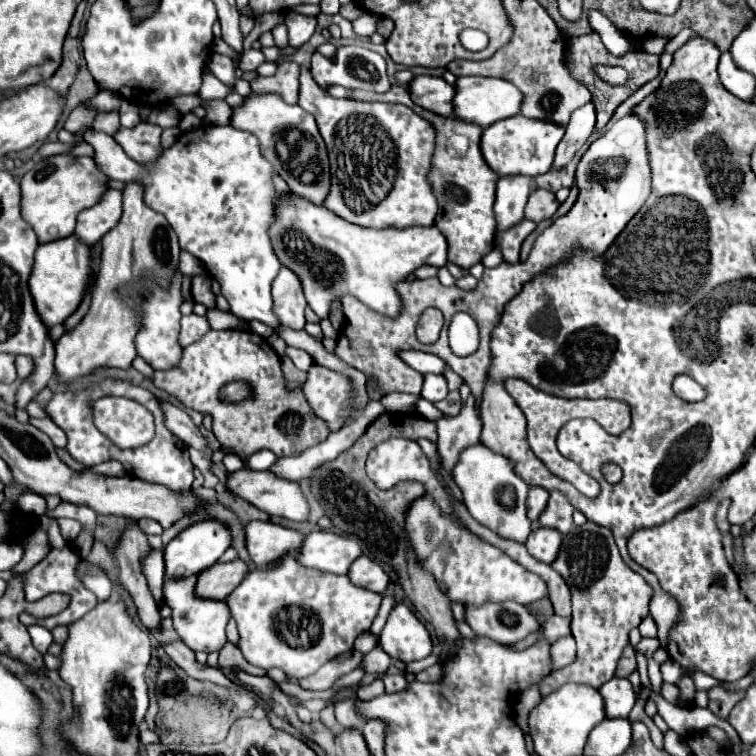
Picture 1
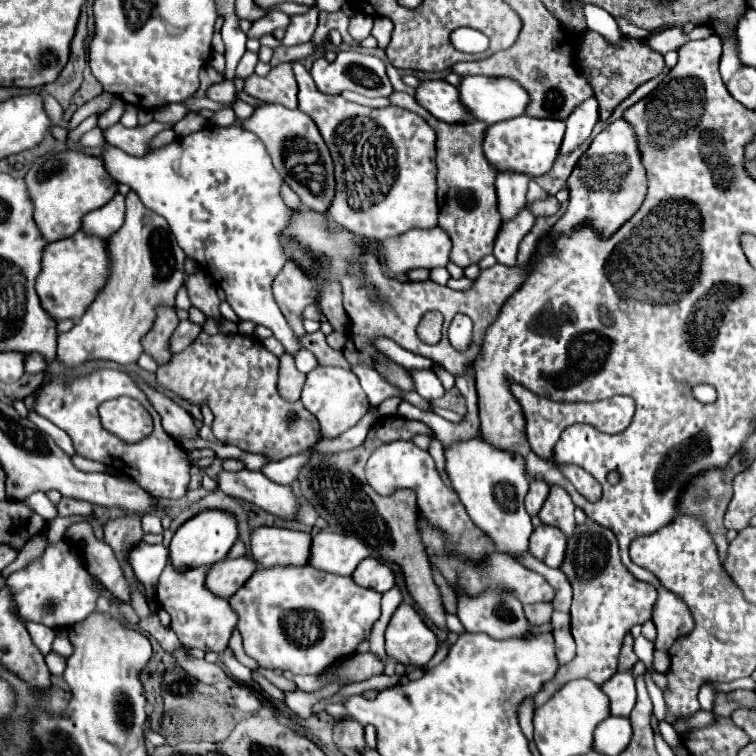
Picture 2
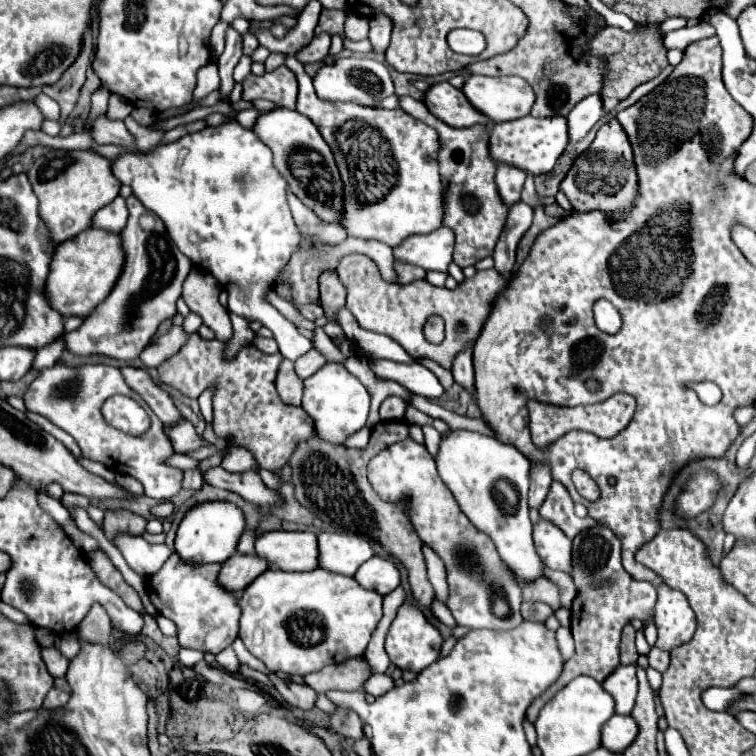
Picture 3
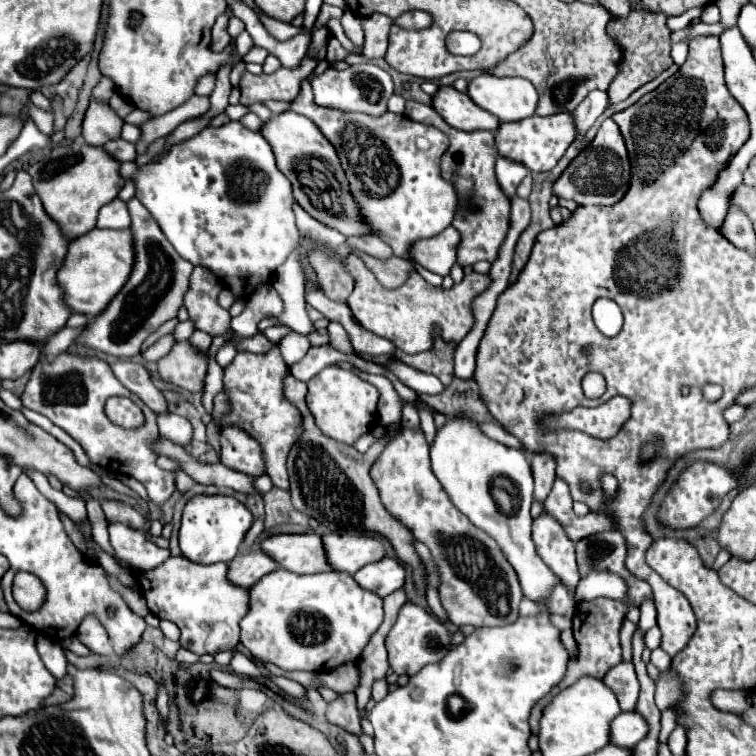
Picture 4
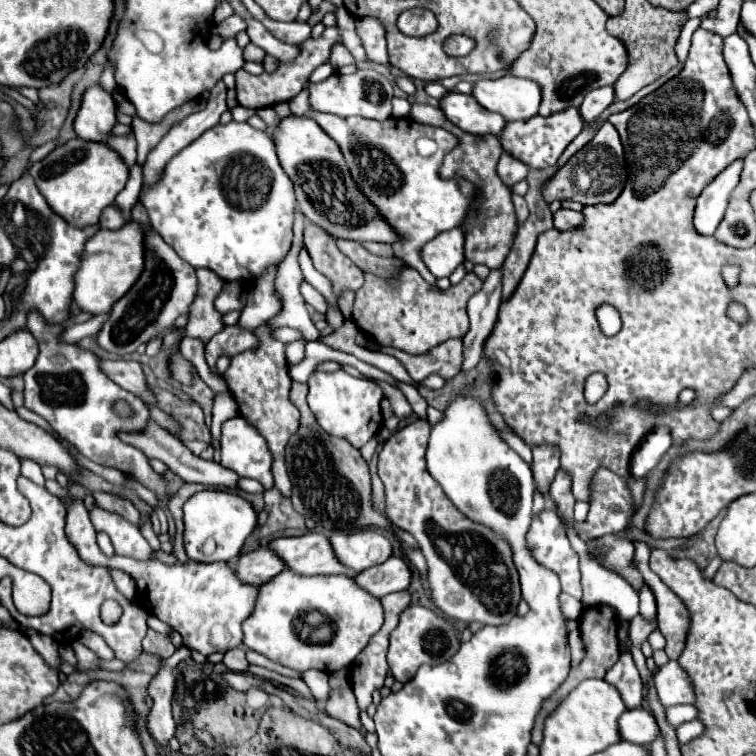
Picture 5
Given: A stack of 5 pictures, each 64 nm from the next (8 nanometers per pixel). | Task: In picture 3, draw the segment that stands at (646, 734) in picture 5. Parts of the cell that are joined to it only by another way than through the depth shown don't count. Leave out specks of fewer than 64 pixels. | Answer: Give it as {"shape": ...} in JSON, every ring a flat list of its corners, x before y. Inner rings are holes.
{"shape":[[612,716,602,728,602,746,610,752,624,752,638,736,638,724,632,716]]}

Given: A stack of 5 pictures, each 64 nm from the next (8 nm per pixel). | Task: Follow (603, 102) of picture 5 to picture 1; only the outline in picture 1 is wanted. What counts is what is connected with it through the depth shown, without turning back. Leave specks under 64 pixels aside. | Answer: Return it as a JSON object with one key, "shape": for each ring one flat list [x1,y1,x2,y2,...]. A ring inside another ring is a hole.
{"shape":[[588,102,582,108,572,112,570,122,566,124,566,134,564,134,562,142,556,148,554,168,562,168,562,166,566,166,572,160,576,150,580,150,582,144,594,132,594,124,596,124,596,112,594,112,594,104,592,102]]}

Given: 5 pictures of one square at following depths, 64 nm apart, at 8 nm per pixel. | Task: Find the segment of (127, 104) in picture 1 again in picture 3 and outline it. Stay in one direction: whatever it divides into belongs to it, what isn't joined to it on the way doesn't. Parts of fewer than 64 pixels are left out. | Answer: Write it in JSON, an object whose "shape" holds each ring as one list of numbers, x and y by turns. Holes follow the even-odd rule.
{"shape":[[128,116,124,122,126,122,128,132,134,134,134,140,136,140,136,146,138,146,140,152,150,150,150,148,156,146,156,144,162,140,162,136,164,136,164,132,154,132,154,130,150,130,150,128,146,128,146,126,140,126,140,124,134,122,130,116]]}

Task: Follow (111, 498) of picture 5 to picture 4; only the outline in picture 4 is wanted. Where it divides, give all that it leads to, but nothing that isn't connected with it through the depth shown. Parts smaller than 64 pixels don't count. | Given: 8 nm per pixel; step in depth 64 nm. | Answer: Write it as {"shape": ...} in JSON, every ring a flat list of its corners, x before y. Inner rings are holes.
{"shape":[[100,500,100,506,102,506,106,518,112,520,112,522,122,522,122,524,128,524,132,528,142,528,144,526,144,516,126,502]]}

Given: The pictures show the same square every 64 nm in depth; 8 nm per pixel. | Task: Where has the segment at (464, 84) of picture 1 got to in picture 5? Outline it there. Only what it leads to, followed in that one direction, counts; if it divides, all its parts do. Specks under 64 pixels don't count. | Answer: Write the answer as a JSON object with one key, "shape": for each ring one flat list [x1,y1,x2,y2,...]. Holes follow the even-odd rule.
{"shape":[[502,76,496,80,480,80,474,86,474,98,490,112,502,114,508,122,526,120,538,114,542,92,534,80,518,76]]}

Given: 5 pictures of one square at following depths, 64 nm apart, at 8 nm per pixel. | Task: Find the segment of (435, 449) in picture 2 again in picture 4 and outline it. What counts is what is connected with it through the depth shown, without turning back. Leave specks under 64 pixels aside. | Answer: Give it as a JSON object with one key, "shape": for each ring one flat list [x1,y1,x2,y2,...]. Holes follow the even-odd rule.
{"shape":[[420,408,420,410,418,410,418,414,420,414,420,424,422,424,422,430,424,430,424,434,426,434,428,442,432,442,432,440,434,440,434,436,436,436,436,426,434,426,432,414,430,414,428,410,424,410,424,408]]}

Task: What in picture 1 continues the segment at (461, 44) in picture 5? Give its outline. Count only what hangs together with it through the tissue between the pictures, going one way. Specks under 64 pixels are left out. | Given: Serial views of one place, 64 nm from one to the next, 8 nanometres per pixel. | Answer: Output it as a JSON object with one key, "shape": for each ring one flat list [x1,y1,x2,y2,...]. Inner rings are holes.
{"shape":[[466,28,466,32,460,32,460,44,466,48,466,50,484,50,486,44,488,44,488,36,484,32,478,32,478,30,470,30]]}

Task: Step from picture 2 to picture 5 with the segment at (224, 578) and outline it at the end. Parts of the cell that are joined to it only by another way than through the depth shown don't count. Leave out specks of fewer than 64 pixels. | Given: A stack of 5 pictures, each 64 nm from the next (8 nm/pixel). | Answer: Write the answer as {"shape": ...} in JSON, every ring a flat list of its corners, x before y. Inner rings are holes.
{"shape":[[268,546,256,548,248,554,240,556,238,564,238,578,242,578,246,584,262,586,270,582,274,576,278,576,282,570,286,570,286,564,282,558]]}

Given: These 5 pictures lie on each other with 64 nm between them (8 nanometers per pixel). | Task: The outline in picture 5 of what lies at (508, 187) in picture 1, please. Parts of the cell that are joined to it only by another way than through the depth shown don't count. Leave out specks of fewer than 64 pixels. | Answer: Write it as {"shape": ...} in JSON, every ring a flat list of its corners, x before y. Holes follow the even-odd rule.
{"shape":[[502,154,500,162,498,162,498,174,500,174,500,178,502,178,502,182,506,186,512,186,512,184,516,184,516,182,526,178,528,168,520,160,514,160,514,156]]}

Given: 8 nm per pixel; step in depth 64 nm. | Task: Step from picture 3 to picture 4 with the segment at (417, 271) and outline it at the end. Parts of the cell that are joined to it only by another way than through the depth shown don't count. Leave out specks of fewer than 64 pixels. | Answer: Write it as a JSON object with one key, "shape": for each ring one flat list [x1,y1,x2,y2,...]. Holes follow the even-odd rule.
{"shape":[[353,250,353,254,359,256,364,260,364,264,374,272,378,274,378,280,386,286,386,288,398,288,406,282,408,274,414,270,414,266,404,260,404,258,398,258,398,256,392,256,387,260,378,260,365,253]]}

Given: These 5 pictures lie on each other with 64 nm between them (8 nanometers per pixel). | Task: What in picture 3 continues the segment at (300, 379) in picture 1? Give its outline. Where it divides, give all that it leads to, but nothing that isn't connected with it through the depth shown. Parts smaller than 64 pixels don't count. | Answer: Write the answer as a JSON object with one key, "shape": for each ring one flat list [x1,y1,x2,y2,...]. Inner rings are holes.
{"shape":[[282,360,280,372,278,372,278,380,276,380,276,388,278,388,280,398,282,398,286,404,296,404,296,406,300,406,304,384,302,384,302,380,296,376,296,372,294,372,294,362]]}

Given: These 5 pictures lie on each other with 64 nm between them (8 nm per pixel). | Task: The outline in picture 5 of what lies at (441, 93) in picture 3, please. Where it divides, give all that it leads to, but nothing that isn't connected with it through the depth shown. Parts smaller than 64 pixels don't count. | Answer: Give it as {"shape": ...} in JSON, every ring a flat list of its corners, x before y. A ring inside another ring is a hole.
{"shape":[[448,92,442,98,442,110,450,122,470,134,500,134,506,126,502,116,488,112,468,94]]}

